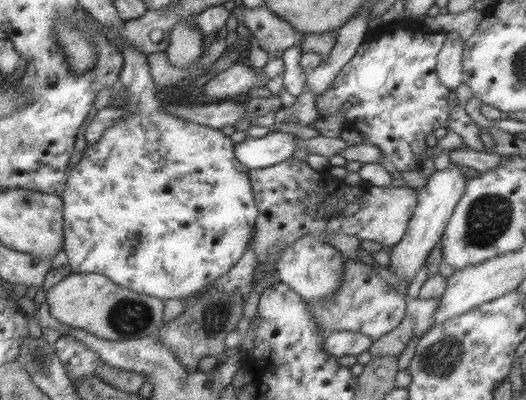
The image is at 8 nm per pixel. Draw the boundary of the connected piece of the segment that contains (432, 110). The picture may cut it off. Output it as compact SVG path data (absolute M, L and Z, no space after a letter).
M419 18L385 23L369 30L353 57L337 71L329 89L322 92L319 98L315 98L318 115L333 115L340 110L343 103L351 103L351 107L342 113L343 128L358 131L363 136L363 142L377 146L381 152L379 164L389 174L394 171L411 171L425 159L425 137L438 127L446 127L445 121L450 111L447 105L450 90L439 81L435 71L436 55L445 39L445 33L431 32L422 25Z

